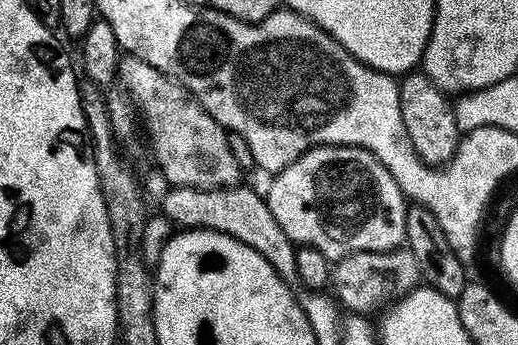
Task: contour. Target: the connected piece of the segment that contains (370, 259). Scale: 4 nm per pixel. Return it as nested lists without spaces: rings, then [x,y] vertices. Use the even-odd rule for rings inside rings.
[[[406,245],[396,247],[393,251],[362,251],[346,255],[334,260],[330,268],[329,287],[334,298],[348,312],[364,317],[370,316],[370,311],[378,312],[384,305],[403,298],[420,283],[417,257],[413,257]]]

